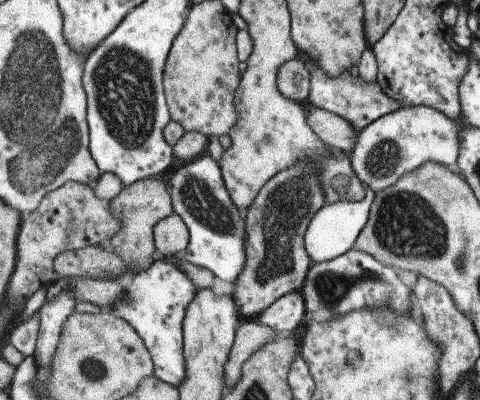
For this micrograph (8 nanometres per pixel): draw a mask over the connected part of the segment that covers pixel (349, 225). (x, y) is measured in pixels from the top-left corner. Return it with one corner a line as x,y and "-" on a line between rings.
362,182
365,198
362,201
335,201
323,205
308,224
304,245
311,263
322,263
345,254
354,247
360,230
366,225
375,191

